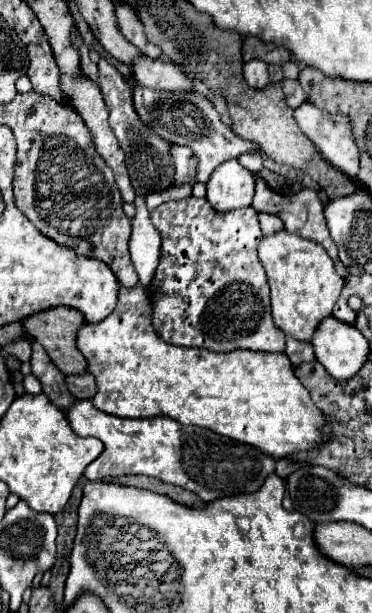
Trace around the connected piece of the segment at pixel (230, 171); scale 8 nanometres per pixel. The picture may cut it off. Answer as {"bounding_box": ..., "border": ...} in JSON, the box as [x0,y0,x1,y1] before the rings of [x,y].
{"bounding_box":[206,160,254,212],"border":[[[228,160],[212,172],[206,186],[206,200],[214,210],[226,212],[246,208],[252,204],[254,196],[254,174],[244,170],[238,160]]]}

